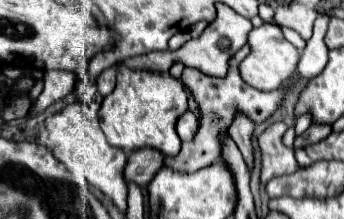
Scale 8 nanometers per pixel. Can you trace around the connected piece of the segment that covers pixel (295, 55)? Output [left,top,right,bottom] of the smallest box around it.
[240,24,300,90]

